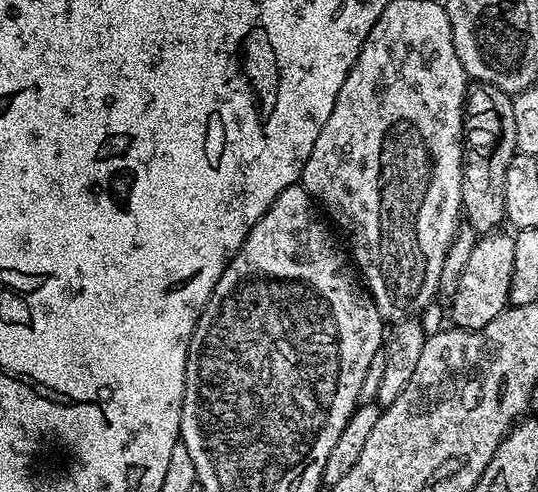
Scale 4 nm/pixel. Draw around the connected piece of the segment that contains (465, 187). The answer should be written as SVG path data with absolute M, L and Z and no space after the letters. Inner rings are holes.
M474 82L472 86L468 88L465 96L465 130L463 132L463 162L461 164L461 206L463 208L463 219L468 226L472 227L474 231L478 233L492 233L502 226L506 222L505 207L504 207L504 189L507 186L507 171L508 166L511 165L511 161L518 152L517 142L515 141L515 116L512 109L514 96L509 95L503 89L495 89L495 85L487 85L486 83Z

